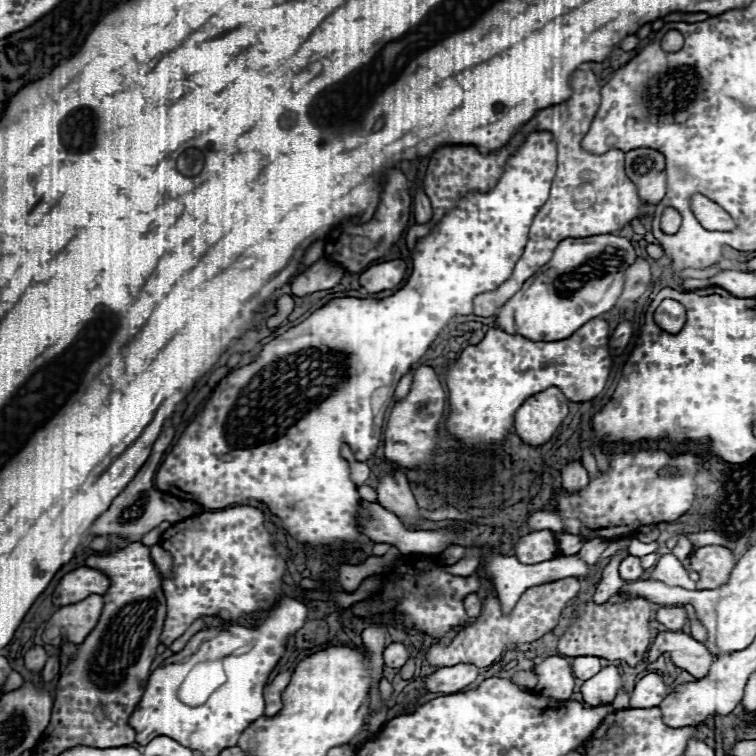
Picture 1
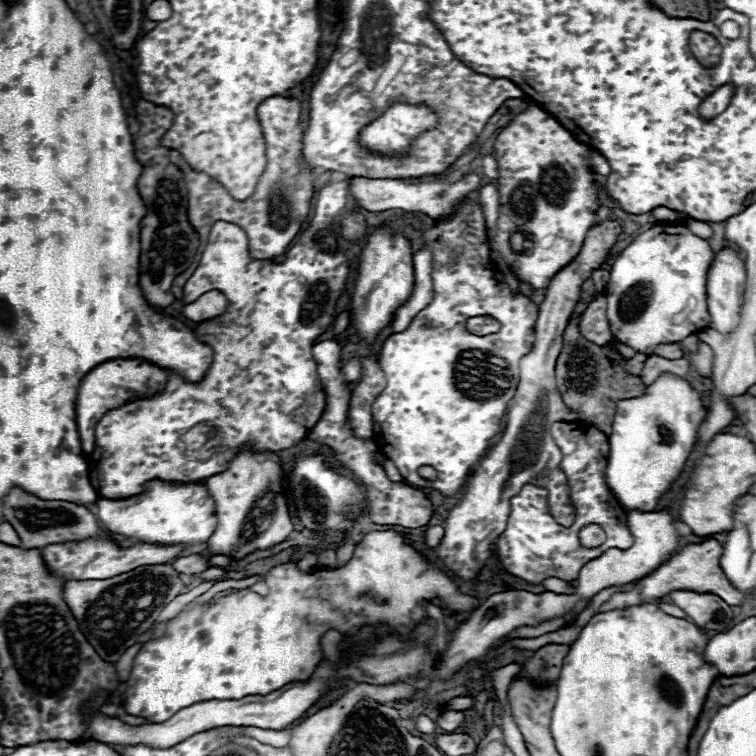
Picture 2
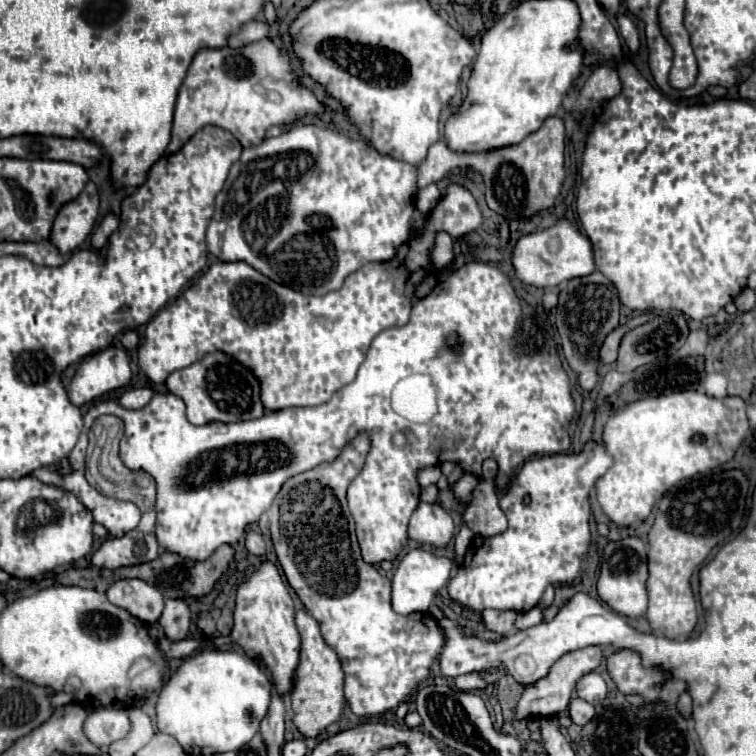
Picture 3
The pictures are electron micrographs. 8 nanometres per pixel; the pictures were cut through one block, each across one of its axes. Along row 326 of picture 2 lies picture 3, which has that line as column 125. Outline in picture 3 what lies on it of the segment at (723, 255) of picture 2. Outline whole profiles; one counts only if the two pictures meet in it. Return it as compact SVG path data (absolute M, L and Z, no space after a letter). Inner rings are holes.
M122 708L94 710L84 720L84 734L96 746L110 746L130 730L128 714Z

